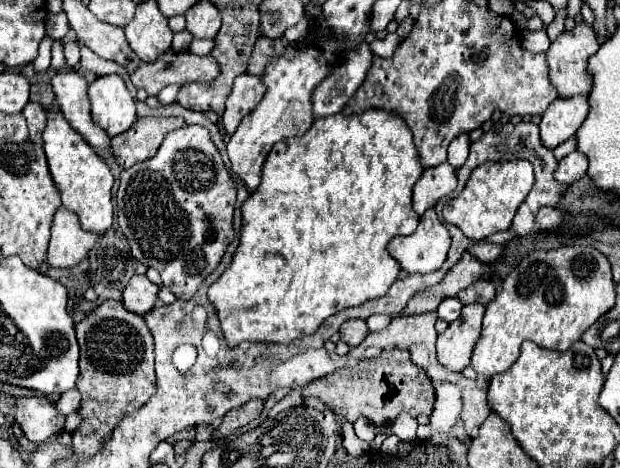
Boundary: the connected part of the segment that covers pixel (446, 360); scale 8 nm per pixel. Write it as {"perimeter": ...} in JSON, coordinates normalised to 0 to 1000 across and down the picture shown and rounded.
{"perimeter":[[[763,647],[750,652],[740,682],[724,690],[724,699],[705,724],[705,767],[724,793],[747,793],[760,776],[763,741],[776,716],[776,686],[782,673],[782,652]]]}

